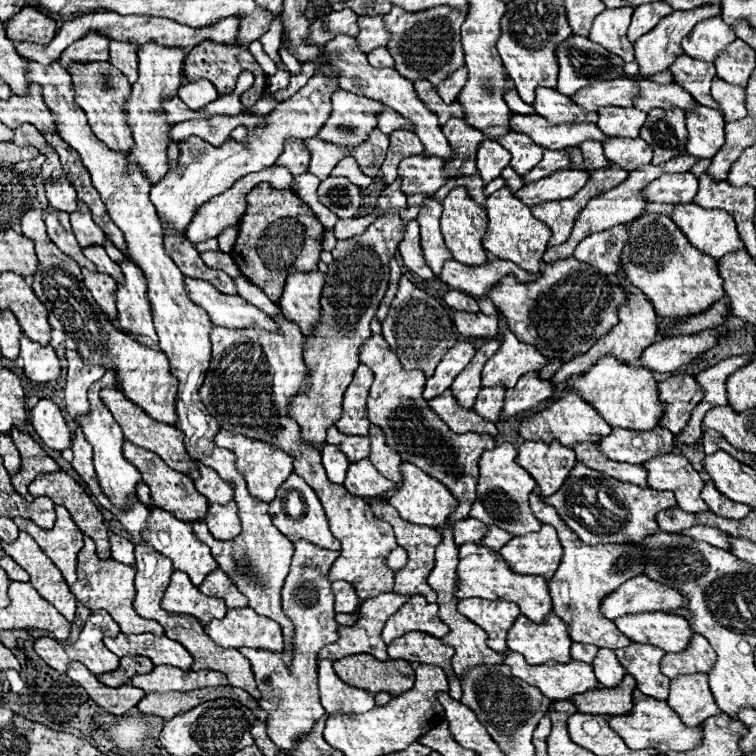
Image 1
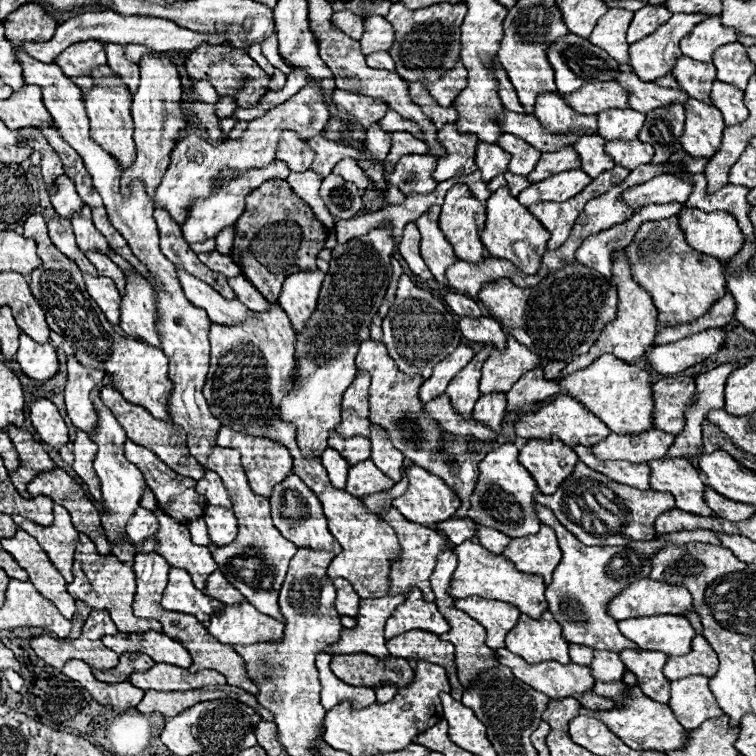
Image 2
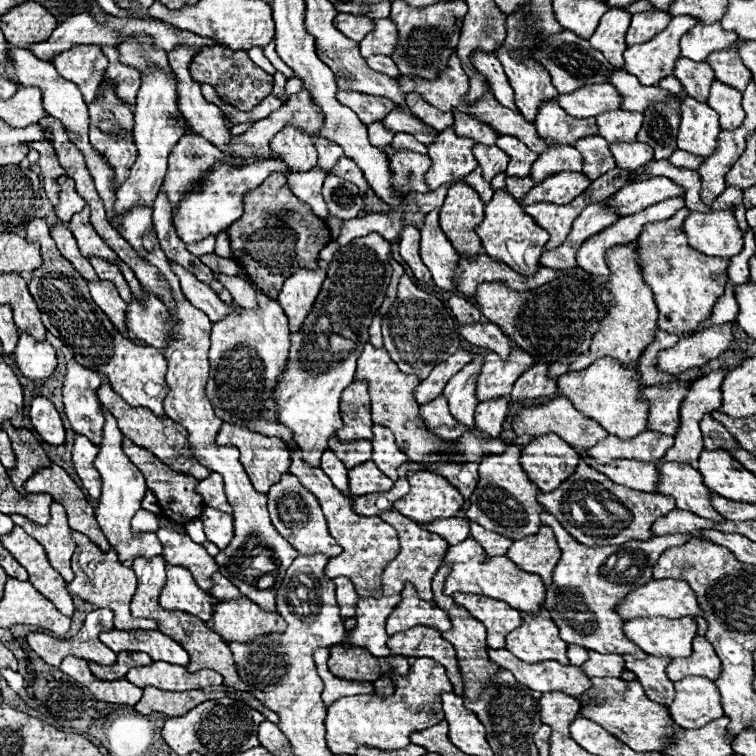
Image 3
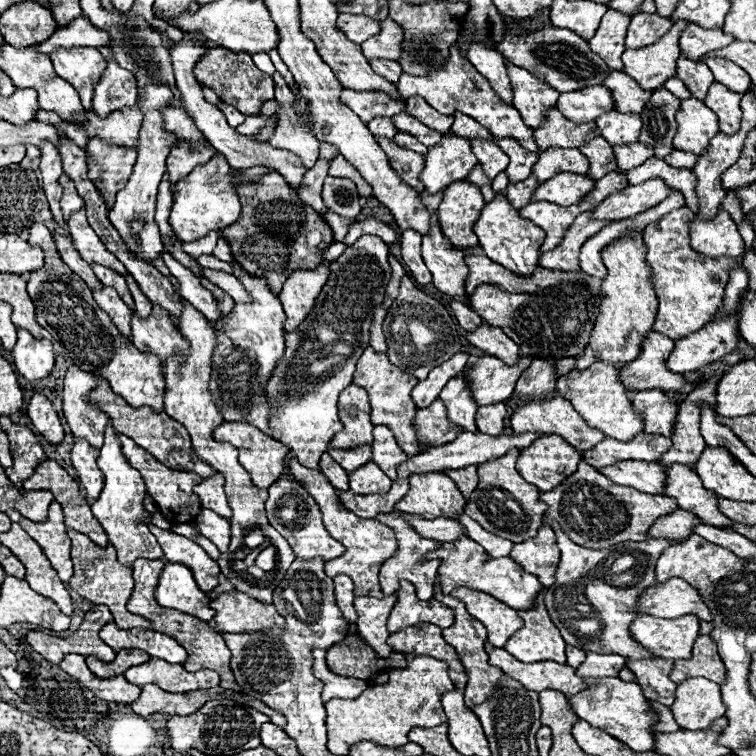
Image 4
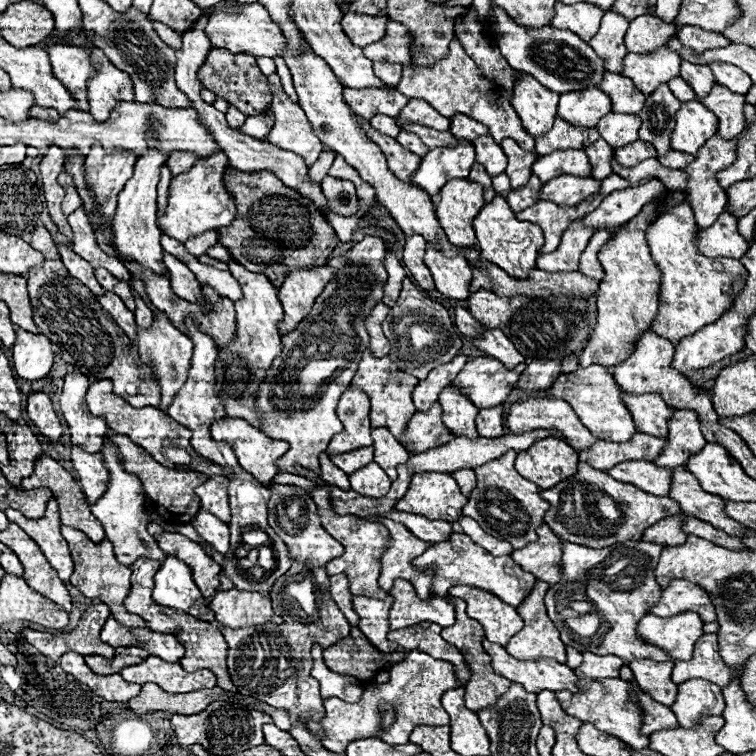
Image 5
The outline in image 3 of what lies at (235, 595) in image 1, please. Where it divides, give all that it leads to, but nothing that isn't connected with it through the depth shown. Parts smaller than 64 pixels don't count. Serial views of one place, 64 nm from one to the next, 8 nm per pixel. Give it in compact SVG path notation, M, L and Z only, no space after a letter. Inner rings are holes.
M216 572L212 576L212 582L214 582L214 586L208 592L214 598L218 598L218 600L236 600L240 596L240 590L228 578L224 578L220 572Z

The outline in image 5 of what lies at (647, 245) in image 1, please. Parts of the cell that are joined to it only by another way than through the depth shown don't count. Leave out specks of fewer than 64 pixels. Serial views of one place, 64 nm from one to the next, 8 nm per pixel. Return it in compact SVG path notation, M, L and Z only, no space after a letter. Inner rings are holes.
M686 202L658 216L646 230L650 256L662 272L660 308L654 324L650 326L650 332L668 338L674 346L682 338L698 332L728 312L732 308L730 284L738 276L746 278L746 268L740 264L740 260L702 256L696 248L696 232L696 220L692 208Z

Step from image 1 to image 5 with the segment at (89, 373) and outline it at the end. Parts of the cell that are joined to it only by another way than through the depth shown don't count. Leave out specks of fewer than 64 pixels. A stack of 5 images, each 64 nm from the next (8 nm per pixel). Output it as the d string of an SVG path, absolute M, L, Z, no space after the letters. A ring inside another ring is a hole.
M68 374L64 378L60 408L70 426L72 444L80 444L86 452L100 452L108 426L104 418L94 418L86 406L86 392L90 384L92 382L86 374Z

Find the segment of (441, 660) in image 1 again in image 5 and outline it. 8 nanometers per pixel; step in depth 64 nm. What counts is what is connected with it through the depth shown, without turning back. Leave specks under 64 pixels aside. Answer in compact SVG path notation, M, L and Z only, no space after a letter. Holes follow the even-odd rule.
M420 622L418 626L408 626L406 630L388 632L388 640L396 642L400 648L404 648L408 652L420 650L424 654L430 654L432 658L452 662L458 682L462 682L462 686L466 686L466 682L470 678L470 670L464 662L464 656L458 650L454 650L454 646L450 646L448 642L442 640L440 630L442 628L432 622Z

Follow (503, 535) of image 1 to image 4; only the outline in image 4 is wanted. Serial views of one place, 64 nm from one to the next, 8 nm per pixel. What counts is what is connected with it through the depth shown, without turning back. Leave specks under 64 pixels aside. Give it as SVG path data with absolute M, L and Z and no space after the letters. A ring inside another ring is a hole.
M462 514L462 518L458 518L464 526L466 526L466 534L478 542L480 546L484 546L484 550L490 554L490 556L508 556L510 550L512 550L512 542L510 540L504 540L504 538L498 538L486 530L480 528L478 522L474 522L472 518L468 518L466 514Z

